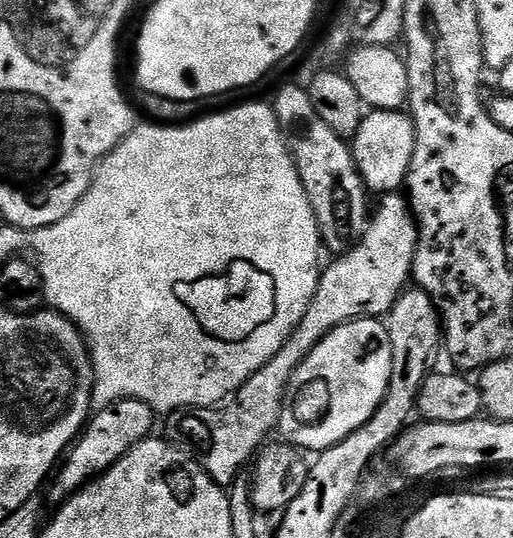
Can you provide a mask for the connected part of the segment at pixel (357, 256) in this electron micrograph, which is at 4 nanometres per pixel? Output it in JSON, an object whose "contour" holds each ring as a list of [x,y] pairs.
{"contour":[[[401,192],[383,193],[377,198],[378,206],[373,206],[372,216],[369,218],[366,230],[355,241],[348,252],[335,256],[330,266],[321,270],[316,295],[312,295],[312,303],[308,303],[308,311],[304,311],[304,319],[296,323],[292,335],[284,339],[284,347],[256,371],[256,375],[249,377],[234,394],[233,403],[223,404],[221,407],[207,407],[204,409],[177,409],[169,414],[166,429],[169,440],[179,447],[188,447],[196,460],[202,464],[202,469],[223,487],[234,484],[239,473],[247,468],[246,464],[255,460],[256,454],[267,444],[270,432],[278,429],[278,420],[282,414],[282,402],[286,399],[286,388],[300,363],[336,327],[349,321],[359,321],[362,317],[382,319],[389,314],[398,302],[414,271],[414,256],[418,246],[418,223],[414,219],[414,212],[410,209],[409,200]]]}

